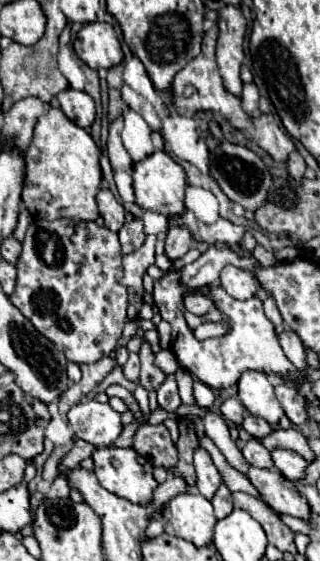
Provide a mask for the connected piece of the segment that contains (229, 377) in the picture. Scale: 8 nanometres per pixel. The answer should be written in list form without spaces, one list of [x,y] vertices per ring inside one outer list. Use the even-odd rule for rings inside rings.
[[[171,270],[167,276],[163,276],[161,280],[155,282],[155,290],[153,290],[153,298],[155,298],[155,306],[161,314],[163,320],[167,320],[173,328],[171,332],[171,350],[177,358],[177,362],[195,378],[199,378],[203,384],[207,384],[209,388],[229,388],[233,384],[237,384],[239,376],[243,374],[243,370],[261,370],[261,372],[281,372],[281,374],[289,374],[295,376],[297,370],[295,366],[291,366],[291,362],[287,362],[273,324],[267,320],[267,316],[263,314],[263,306],[261,300],[257,296],[249,298],[249,300],[235,300],[231,298],[221,286],[213,286],[211,288],[211,296],[213,302],[217,304],[217,308],[229,316],[229,324],[231,324],[231,334],[221,336],[221,338],[209,338],[209,340],[195,340],[193,330],[187,328],[185,316],[179,310],[179,300],[181,296],[189,294],[191,290],[185,288],[181,284],[179,272]]]

